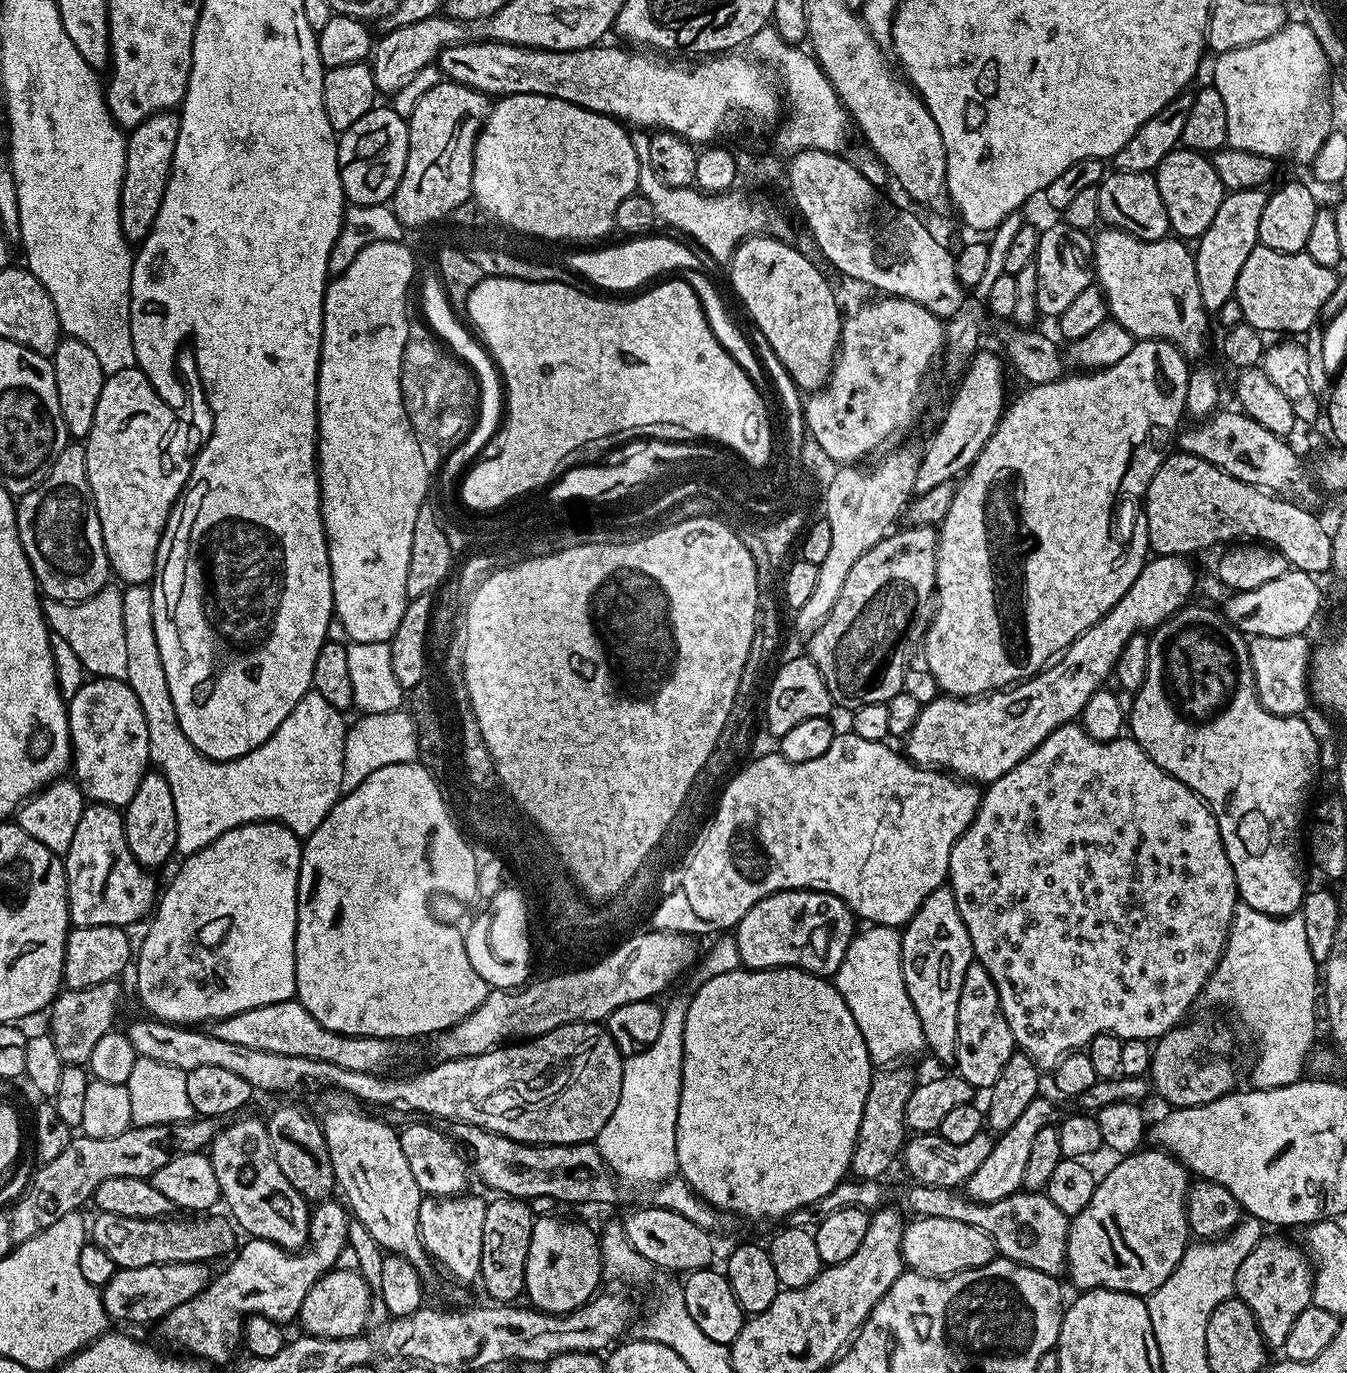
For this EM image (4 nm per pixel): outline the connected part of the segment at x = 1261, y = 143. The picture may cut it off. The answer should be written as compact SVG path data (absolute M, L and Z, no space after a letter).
M1286 23L1280 32L1265 41L1219 53L1212 68L1211 83L1226 102L1228 144L1238 150L1281 158L1292 155L1298 163L1311 165L1314 154L1322 148L1330 131L1328 112L1324 109L1324 83L1330 67L1314 33L1307 26Z

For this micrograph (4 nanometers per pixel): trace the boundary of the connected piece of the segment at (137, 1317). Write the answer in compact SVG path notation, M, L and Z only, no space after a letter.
M166 1262L158 1266L138 1266L137 1268L117 1268L110 1282L102 1289L104 1308L109 1321L125 1320L128 1324L155 1325L163 1316L170 1314L174 1306L190 1302L210 1283L209 1265L198 1262Z

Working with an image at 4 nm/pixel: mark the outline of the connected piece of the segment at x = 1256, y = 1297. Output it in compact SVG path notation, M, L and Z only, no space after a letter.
M1265 1235L1246 1254L1242 1266L1238 1266L1235 1295L1245 1309L1252 1313L1260 1331L1260 1337L1269 1349L1283 1349L1290 1326L1302 1310L1313 1307L1313 1266L1303 1247L1291 1244L1280 1236Z

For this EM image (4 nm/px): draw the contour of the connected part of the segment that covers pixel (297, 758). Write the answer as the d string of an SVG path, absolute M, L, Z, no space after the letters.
M130 584L122 591L122 626L126 626L126 670L130 674L140 672L141 678L148 680L148 700L146 696L148 758L149 761L163 773L166 780L170 782L170 792L174 794L174 814L178 818L178 842L176 843L176 852L179 853L181 857L193 856L198 849L206 847L210 842L214 842L214 838L226 834L226 830L237 828L243 824L275 822L284 824L296 836L301 838L308 837L314 830L318 830L318 826L322 826L326 814L330 814L330 810L336 805L337 800L339 800L342 795L344 739L349 729L346 720L344 724L344 719L346 719L345 713L340 712L334 706L330 706L330 702L326 702L326 698L322 698L322 694L310 690L300 699L298 706L294 706L294 710L290 710L290 714L286 714L286 722L282 722L282 726L278 726L278 730L274 730L274 734L269 740L262 742L262 746L250 750L250 754L240 756L236 760L208 760L192 745L190 738L186 738L186 734L182 734L182 726L178 726L178 714L174 710L174 702L170 698L170 686L166 686L166 670L162 670L162 654L158 654L158 638L154 634L154 598L152 597L152 593L153 589L149 587L148 584Z

